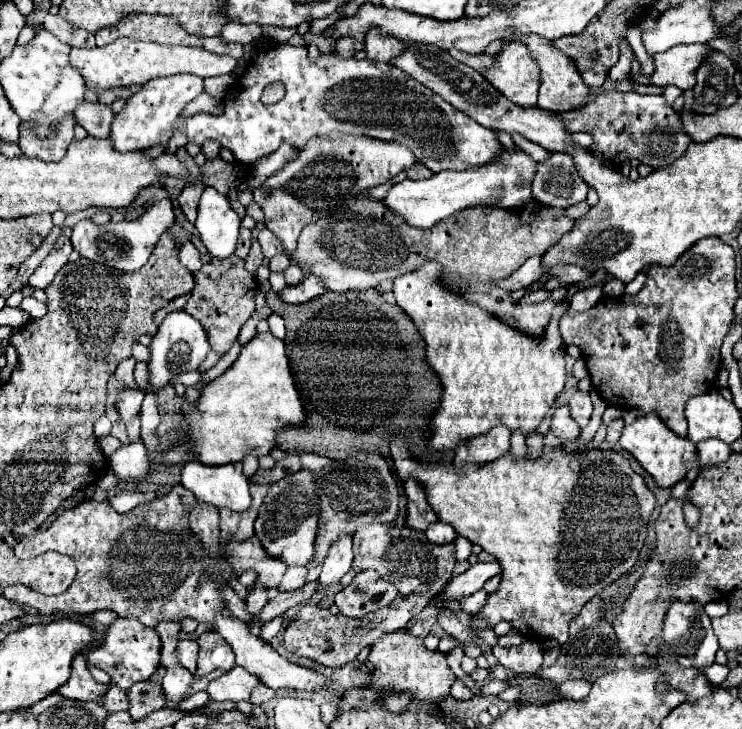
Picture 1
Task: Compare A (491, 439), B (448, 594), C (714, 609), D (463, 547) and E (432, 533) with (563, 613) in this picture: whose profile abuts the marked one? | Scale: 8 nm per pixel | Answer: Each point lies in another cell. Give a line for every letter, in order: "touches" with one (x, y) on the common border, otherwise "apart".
A: touches (477, 466)
B: touches (500, 566)
C: apart
D: touches (466, 538)
E: touches (449, 525)

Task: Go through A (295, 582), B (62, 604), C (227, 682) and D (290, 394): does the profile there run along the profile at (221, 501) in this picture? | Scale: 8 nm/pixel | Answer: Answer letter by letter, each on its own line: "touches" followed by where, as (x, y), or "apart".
A: apart
B: touches (188, 490)
C: apart
D: touches (208, 463)

